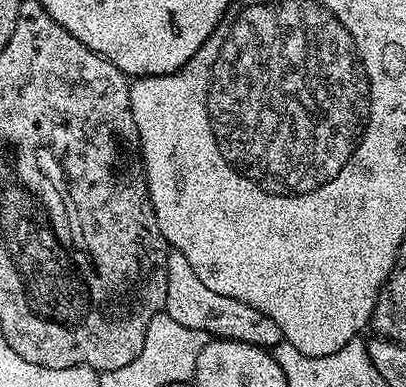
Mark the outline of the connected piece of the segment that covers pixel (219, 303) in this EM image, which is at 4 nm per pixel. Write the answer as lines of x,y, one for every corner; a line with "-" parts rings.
179,251
168,254
166,263
166,303
163,312
170,315
182,327
194,327
194,331
202,331
212,339
241,341
261,347
275,347
284,341
282,331
274,319
262,315
254,307
242,303
238,299
230,299
226,295
218,295
218,291
210,291
198,275
194,275
194,267
186,263
186,255

